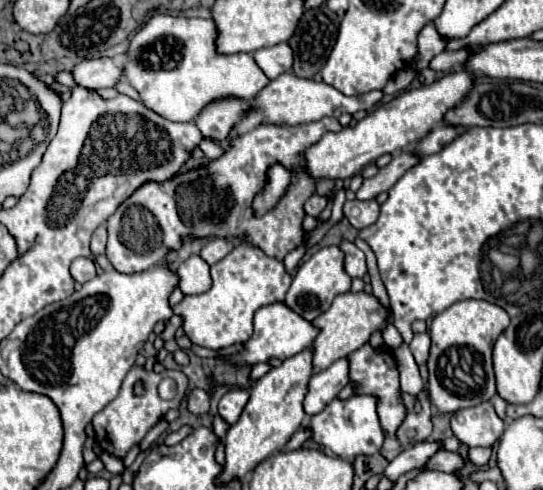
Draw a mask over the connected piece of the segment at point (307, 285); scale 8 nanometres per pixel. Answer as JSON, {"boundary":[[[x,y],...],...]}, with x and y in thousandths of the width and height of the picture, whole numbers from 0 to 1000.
{"boundary":[[[608,500],[608,504],[593,504],[586,508],[578,520],[571,520],[545,553],[545,565],[538,569],[538,582],[527,598],[523,618],[541,631],[549,643],[556,643],[567,655],[578,655],[586,643],[593,643],[608,618],[615,614],[615,606],[622,598],[637,598],[645,594],[648,582],[648,565],[637,561],[634,553],[634,520],[630,508],[622,500]]]}

